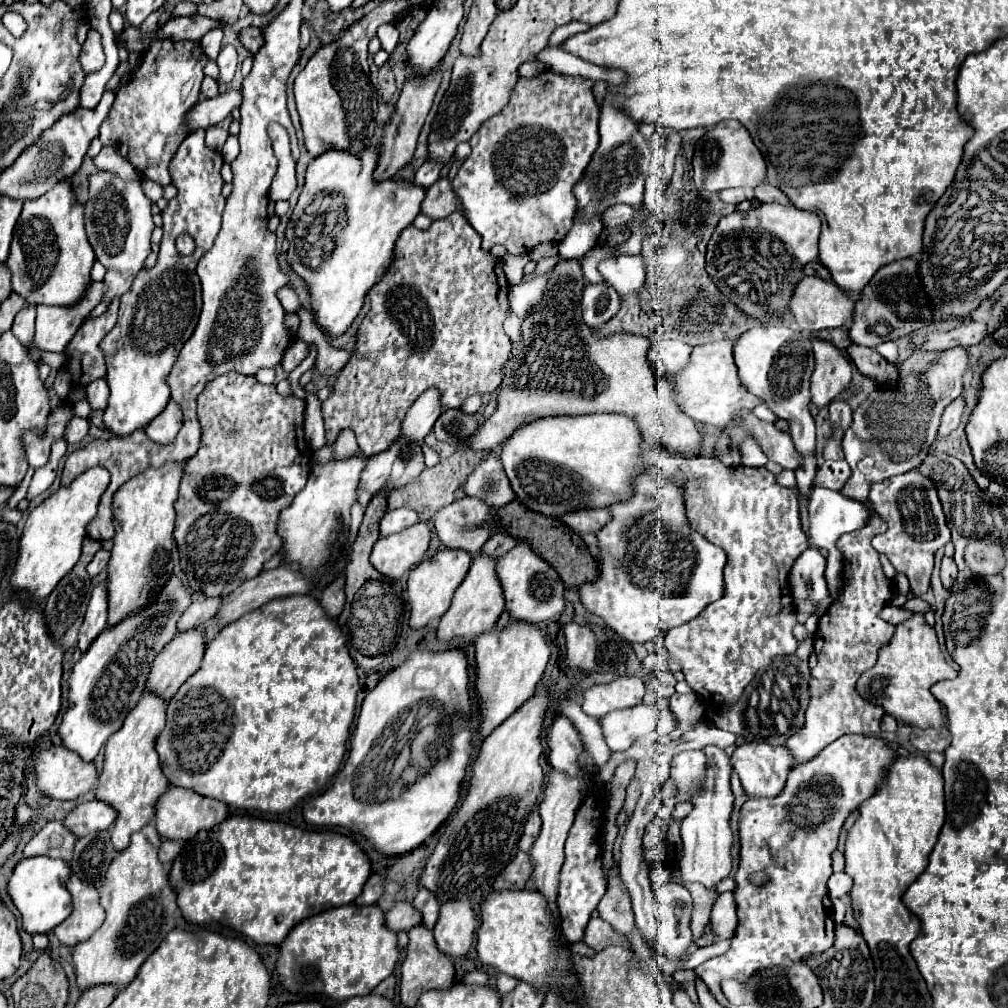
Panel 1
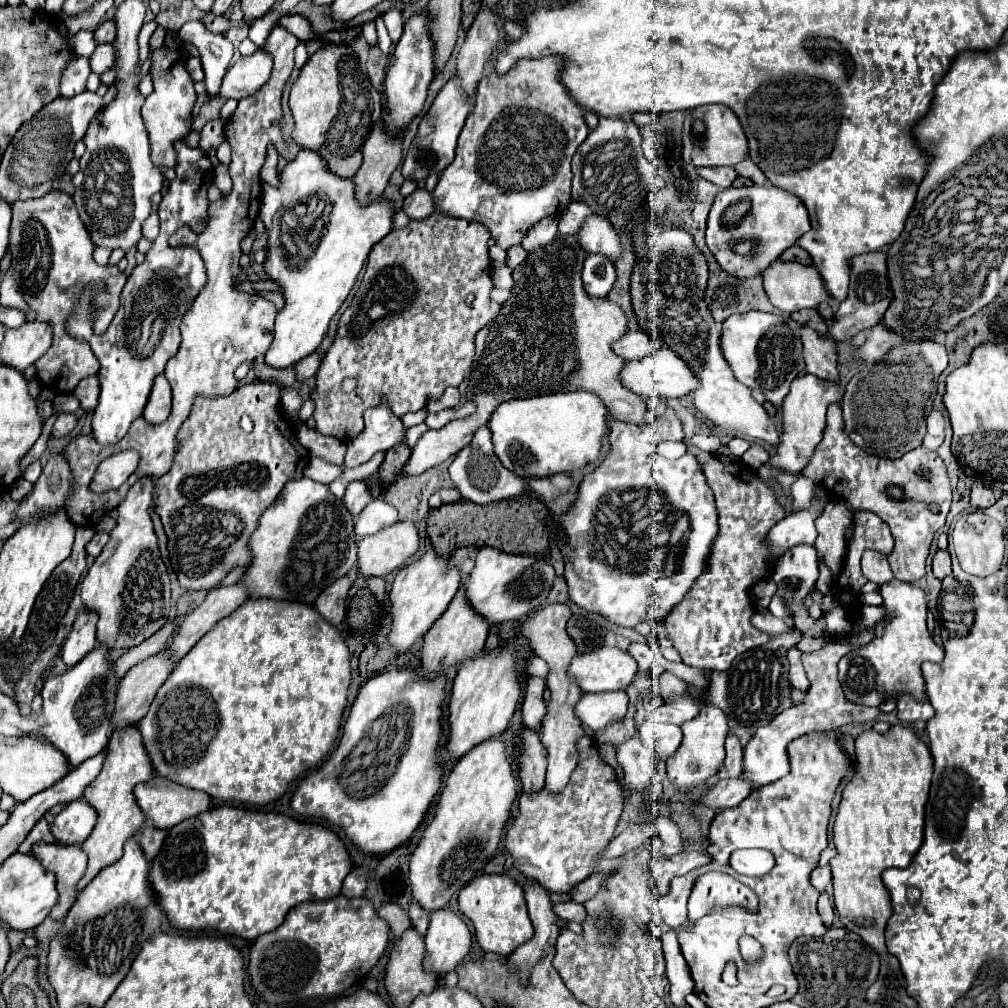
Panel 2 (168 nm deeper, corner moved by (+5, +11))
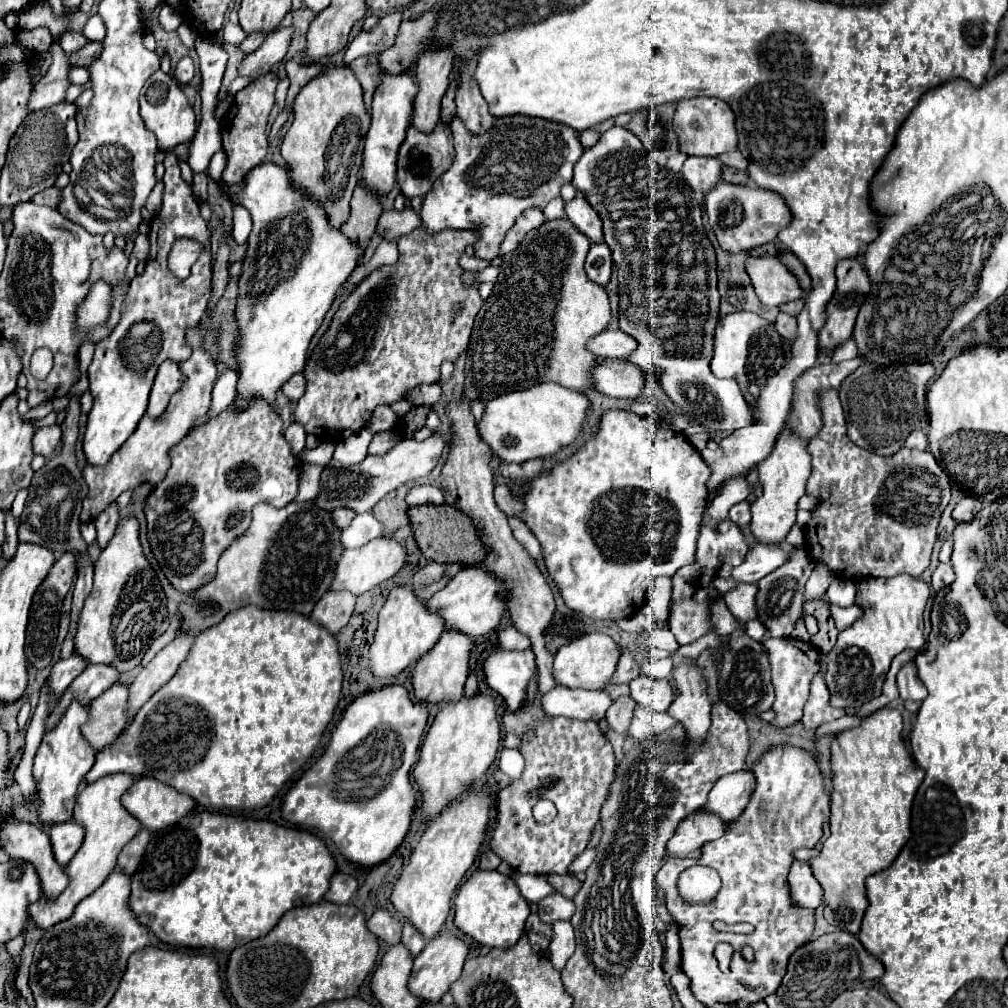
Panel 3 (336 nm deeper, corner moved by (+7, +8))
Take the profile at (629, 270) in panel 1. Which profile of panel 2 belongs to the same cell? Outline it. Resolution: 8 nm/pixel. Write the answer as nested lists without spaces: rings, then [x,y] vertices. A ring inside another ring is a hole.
[[[590,216],[578,232],[578,240],[586,254],[600,254],[612,262],[624,254],[620,232],[602,216]]]

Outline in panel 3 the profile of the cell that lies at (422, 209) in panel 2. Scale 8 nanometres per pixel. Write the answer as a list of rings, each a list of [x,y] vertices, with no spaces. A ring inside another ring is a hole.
[[[406,207],[404,211],[384,211],[378,219],[378,235],[382,235],[388,241],[396,241],[402,235],[408,235],[416,227],[420,227],[420,217],[414,209]]]

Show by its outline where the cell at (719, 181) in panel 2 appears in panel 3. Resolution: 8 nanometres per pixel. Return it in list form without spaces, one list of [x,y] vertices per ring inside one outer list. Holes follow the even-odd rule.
[[[688,157],[682,165],[682,175],[694,191],[708,193],[720,181],[722,163],[716,157]]]

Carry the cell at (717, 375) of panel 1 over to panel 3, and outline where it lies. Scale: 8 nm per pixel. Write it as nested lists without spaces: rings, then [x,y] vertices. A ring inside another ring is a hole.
[[[602,359],[592,367],[592,385],[608,397],[636,399],[646,387],[646,373],[630,361]]]

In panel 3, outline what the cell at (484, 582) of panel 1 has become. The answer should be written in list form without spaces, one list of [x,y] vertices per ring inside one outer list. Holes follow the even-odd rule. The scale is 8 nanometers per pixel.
[[[446,629],[440,641],[436,643],[436,647],[424,659],[420,659],[412,671],[412,687],[414,687],[416,701],[434,703],[434,705],[458,701],[464,695],[470,651],[472,651],[472,641],[466,635]]]

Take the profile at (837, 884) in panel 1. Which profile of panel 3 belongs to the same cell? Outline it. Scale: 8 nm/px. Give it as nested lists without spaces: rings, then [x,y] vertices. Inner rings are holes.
[[[792,861],[790,865],[790,875],[788,875],[788,885],[790,885],[790,897],[796,907],[808,907],[816,909],[822,903],[822,891],[820,883],[816,883],[816,877],[812,875],[812,869],[808,863]]]

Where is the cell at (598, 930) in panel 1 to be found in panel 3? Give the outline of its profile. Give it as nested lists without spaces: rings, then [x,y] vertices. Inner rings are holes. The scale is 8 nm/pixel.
[[[552,893],[538,901],[538,917],[546,925],[554,925],[556,921],[568,921],[572,917],[574,903],[560,893]]]

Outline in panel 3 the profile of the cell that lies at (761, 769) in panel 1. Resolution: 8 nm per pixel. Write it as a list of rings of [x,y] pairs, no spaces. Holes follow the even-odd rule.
[[[700,809],[678,825],[676,835],[666,845],[664,857],[668,859],[672,855],[698,851],[704,843],[720,837],[722,833],[724,833],[724,823],[716,823],[712,815],[704,815],[704,811]]]

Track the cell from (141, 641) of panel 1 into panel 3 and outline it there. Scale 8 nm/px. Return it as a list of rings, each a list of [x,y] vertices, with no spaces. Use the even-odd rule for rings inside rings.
[[[72,701],[66,715],[60,719],[58,727],[44,735],[40,749],[34,757],[32,777],[36,781],[36,797],[40,799],[36,809],[38,809],[38,819],[44,827],[52,827],[56,823],[66,823],[72,819],[72,809],[76,803],[74,797],[76,797],[78,785],[96,761],[96,753],[88,747],[80,731],[80,725],[88,721],[86,715],[88,715],[88,709]]]

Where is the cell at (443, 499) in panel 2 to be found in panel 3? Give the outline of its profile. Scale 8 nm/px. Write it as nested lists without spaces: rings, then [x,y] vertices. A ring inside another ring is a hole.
[[[414,485],[412,491],[408,491],[408,495],[406,495],[406,503],[410,507],[428,505],[428,503],[440,505],[440,503],[444,503],[444,493],[436,485]]]

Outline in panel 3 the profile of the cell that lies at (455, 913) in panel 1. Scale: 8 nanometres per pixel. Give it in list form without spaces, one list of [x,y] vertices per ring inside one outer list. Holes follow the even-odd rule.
[[[442,931],[436,939],[428,941],[428,945],[422,949],[422,953],[414,959],[414,967],[408,979],[408,989],[412,995],[416,995],[424,1003],[438,1003],[446,991],[450,991],[450,985],[460,977],[462,965],[468,955],[468,945],[462,939],[450,937],[446,931]]]

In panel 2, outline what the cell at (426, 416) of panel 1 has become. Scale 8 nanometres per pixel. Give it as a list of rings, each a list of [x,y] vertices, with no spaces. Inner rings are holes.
[[[370,408],[364,416],[364,432],[358,440],[350,440],[346,452],[346,468],[356,468],[368,462],[376,452],[388,452],[390,448],[404,444],[406,426],[388,408]]]

